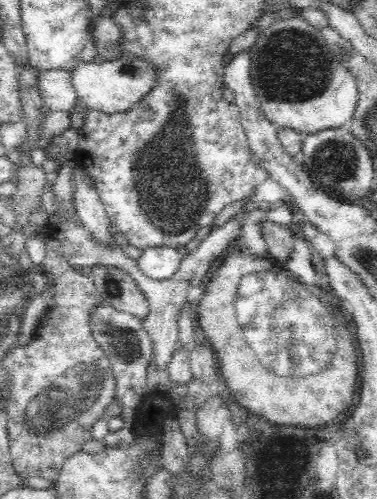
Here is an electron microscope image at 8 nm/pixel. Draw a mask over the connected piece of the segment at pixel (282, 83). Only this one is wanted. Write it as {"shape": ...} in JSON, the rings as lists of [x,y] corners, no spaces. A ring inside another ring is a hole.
{"shape":[[[304,18],[278,19],[249,50],[251,80],[263,113],[277,130],[282,149],[290,157],[302,150],[303,135],[346,125],[358,102],[358,86],[352,74],[334,59],[320,30]]]}

